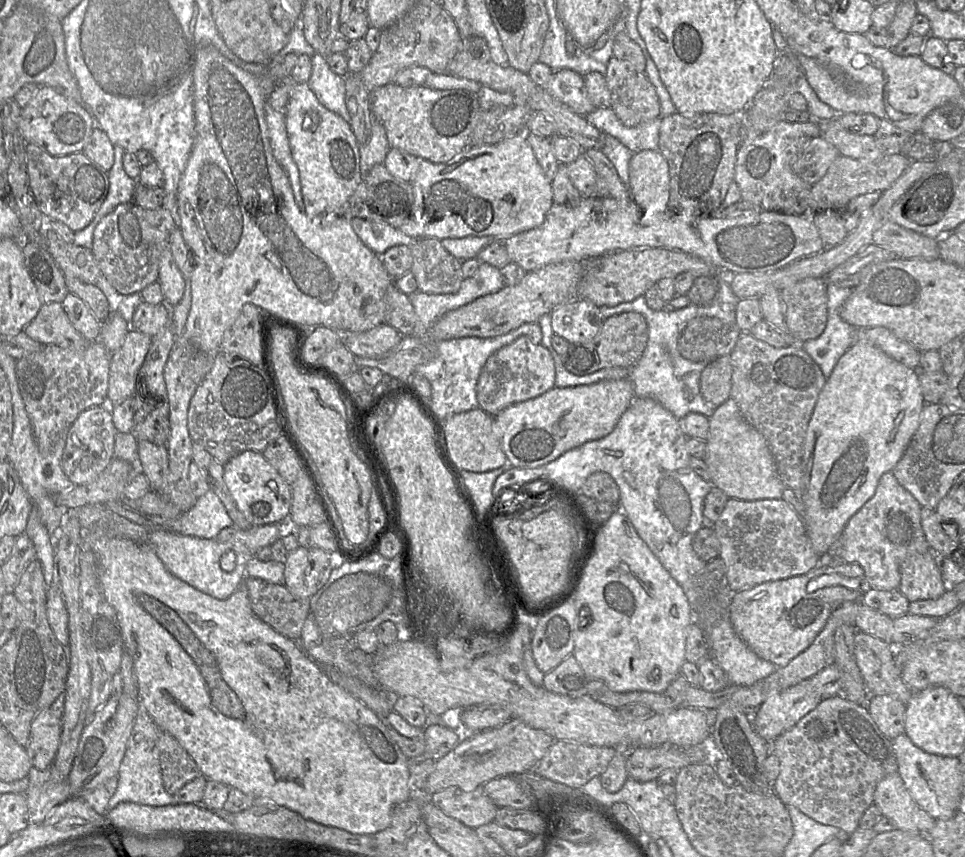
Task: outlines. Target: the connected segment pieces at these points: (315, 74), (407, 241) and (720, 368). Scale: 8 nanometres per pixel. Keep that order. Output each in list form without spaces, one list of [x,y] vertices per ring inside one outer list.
[[[317,53],[311,57],[312,72],[307,84],[321,105],[350,125],[351,118],[345,103],[345,77],[335,74],[326,58]]]
[[[354,217],[350,222],[359,239],[377,255],[383,255],[386,250],[397,245],[410,247],[415,240],[383,221],[371,223],[370,220]]]
[[[730,355],[710,362],[700,375],[700,394],[716,408],[730,398],[732,366]]]

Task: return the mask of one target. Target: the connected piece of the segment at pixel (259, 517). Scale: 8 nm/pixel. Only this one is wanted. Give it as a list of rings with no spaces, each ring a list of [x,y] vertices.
[[[243,451],[224,465],[224,480],[238,509],[252,526],[273,524],[290,514],[291,486],[265,459],[262,452]]]

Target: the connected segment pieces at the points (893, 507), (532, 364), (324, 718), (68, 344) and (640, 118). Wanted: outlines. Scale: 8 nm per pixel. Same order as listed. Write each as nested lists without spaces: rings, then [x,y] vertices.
[[[889,471],[879,479],[874,495],[845,525],[840,537],[839,558],[863,568],[868,589],[898,590],[901,561],[908,555],[930,550],[921,526],[921,509],[913,495]]]
[[[520,336],[494,352],[484,364],[476,386],[478,406],[491,416],[506,407],[535,398],[555,385],[555,366],[550,352],[541,343],[534,344],[529,336]]]
[[[101,536],[99,541],[94,544],[94,552],[97,558],[97,569],[100,578],[103,594],[107,602],[115,609],[118,622],[121,628],[124,650],[126,650],[133,659],[134,671],[138,684],[139,698],[142,707],[144,707],[149,716],[153,719],[160,730],[166,731],[172,735],[180,745],[188,752],[192,759],[198,765],[201,775],[208,780],[214,780],[226,784],[230,788],[236,788],[250,796],[254,801],[269,801],[281,806],[285,806],[308,820],[312,820],[324,825],[334,826],[355,834],[375,834],[386,829],[391,823],[391,811],[395,805],[405,802],[413,797],[414,790],[411,785],[411,774],[408,767],[408,757],[403,754],[396,741],[391,736],[385,721],[378,717],[372,710],[366,707],[360,700],[346,692],[337,684],[332,682],[321,667],[315,663],[299,646],[296,641],[293,641],[282,634],[278,633],[271,626],[259,619],[252,611],[247,588],[244,581],[238,586],[235,592],[224,600],[216,599],[208,594],[205,594],[196,588],[190,586],[179,578],[175,577],[167,570],[163,562],[156,555],[155,551],[144,542],[137,542],[126,537]]]
[[[58,302],[43,304],[23,332],[42,345],[57,345],[78,351],[84,350],[90,343],[73,327],[62,303]]]
[[[612,56],[607,63],[605,78],[611,94],[611,108],[625,126],[634,127],[660,118],[659,98],[646,73],[640,73],[628,62]]]

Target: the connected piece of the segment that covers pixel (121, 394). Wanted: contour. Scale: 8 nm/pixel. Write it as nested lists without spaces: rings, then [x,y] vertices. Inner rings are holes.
[[[130,329],[122,346],[111,357],[108,398],[113,405],[133,397],[138,374],[151,347],[152,337]]]

